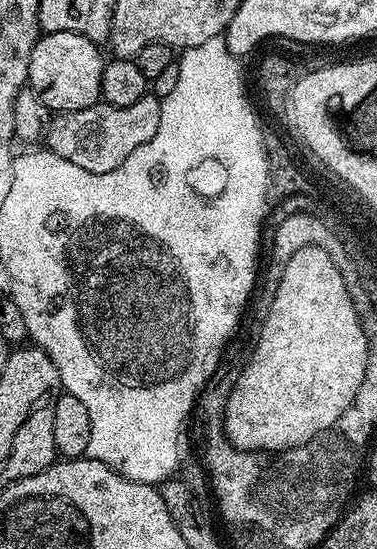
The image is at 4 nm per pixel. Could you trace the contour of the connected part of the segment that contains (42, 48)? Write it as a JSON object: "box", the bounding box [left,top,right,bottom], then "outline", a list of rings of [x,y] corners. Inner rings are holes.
{"box":[27,33,105,112],"outline":[[[44,33],[30,53],[27,86],[39,97],[49,112],[81,111],[101,102],[105,56],[100,56],[97,40],[78,33]]]}

